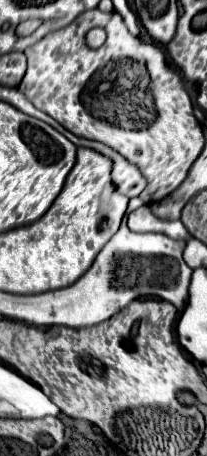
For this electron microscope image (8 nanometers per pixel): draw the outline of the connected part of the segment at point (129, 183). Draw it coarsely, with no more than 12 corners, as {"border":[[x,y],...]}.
{"border":[[69,130],[61,132],[75,146],[93,148],[113,160],[117,192],[135,198],[147,186],[137,166],[117,150],[85,140]]}

